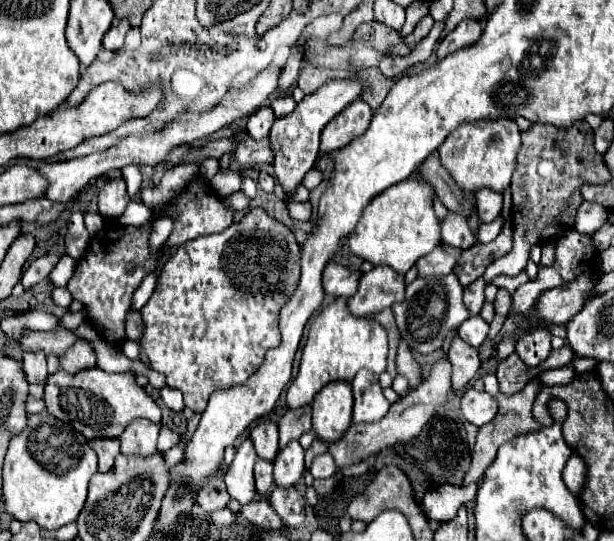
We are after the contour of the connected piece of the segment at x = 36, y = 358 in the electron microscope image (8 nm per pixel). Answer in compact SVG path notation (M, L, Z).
M24 352L24 354L22 354L22 360L24 360L24 370L26 370L26 374L28 374L28 382L30 382L30 384L44 384L46 378L48 378L44 354Z

